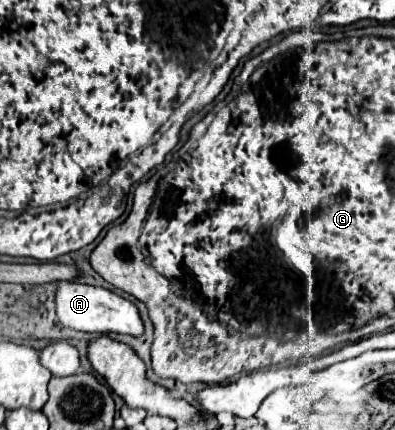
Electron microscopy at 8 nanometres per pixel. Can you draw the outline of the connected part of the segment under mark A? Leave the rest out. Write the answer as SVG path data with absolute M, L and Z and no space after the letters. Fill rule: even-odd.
M57 280L55 284L57 284L55 308L57 308L57 318L63 326L81 332L119 332L119 334L133 334L133 336L139 336L143 332L139 310L131 300L121 298L119 294L105 290L101 286L79 284L73 280L71 282Z

